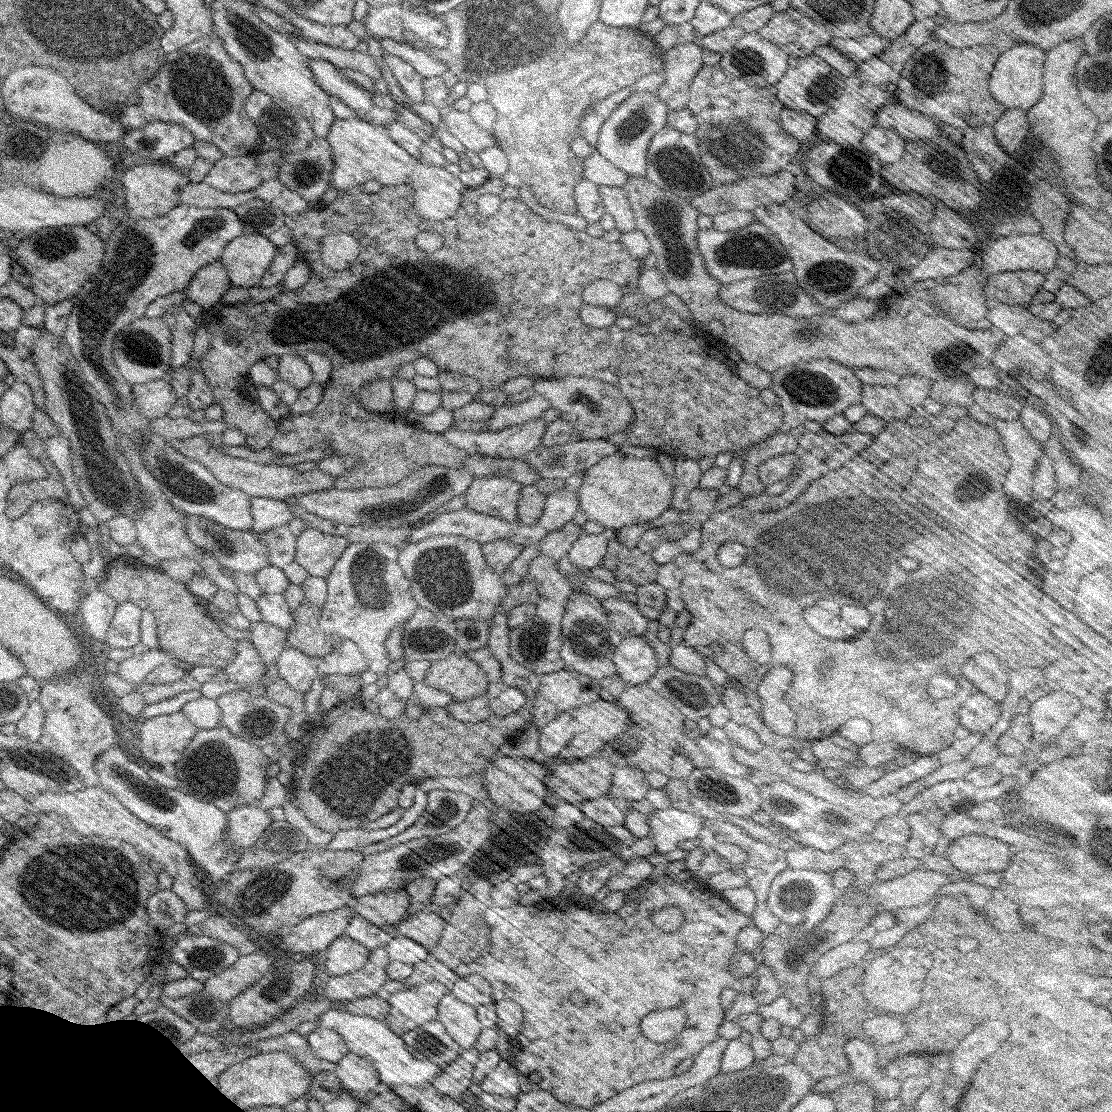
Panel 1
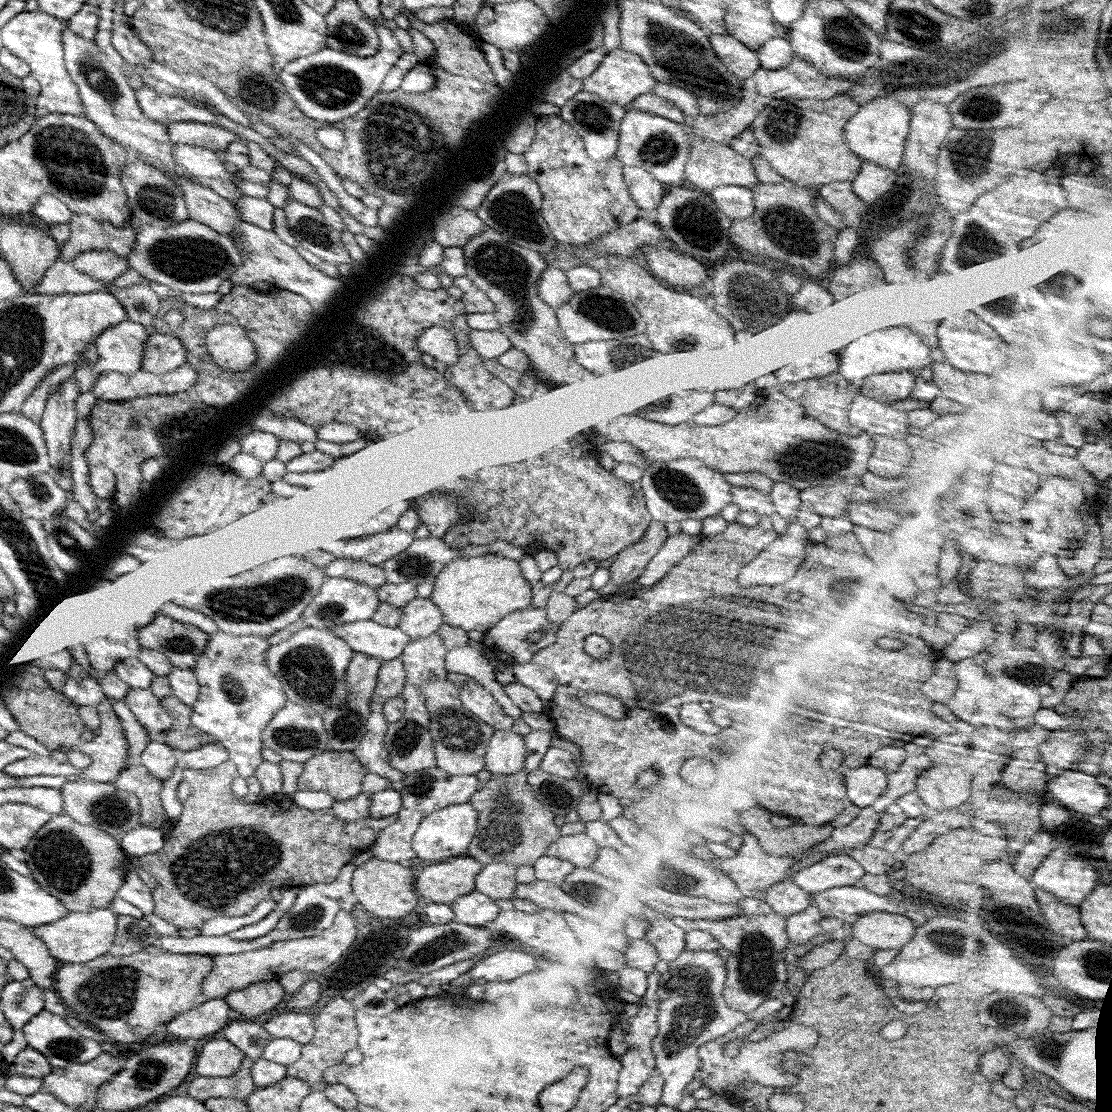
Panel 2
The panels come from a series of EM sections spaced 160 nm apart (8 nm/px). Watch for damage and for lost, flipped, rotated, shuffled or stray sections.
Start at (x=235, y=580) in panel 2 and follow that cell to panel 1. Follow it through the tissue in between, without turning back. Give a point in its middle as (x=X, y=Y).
(x=406, y=504)

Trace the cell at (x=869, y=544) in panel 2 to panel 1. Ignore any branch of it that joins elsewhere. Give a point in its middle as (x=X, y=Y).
(x=1021, y=450)

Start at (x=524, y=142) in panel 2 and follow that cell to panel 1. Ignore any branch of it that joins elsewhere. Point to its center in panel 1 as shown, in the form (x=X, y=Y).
(x=682, y=62)

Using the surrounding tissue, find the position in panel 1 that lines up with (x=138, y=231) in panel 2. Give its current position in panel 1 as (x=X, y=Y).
(x=262, y=145)

